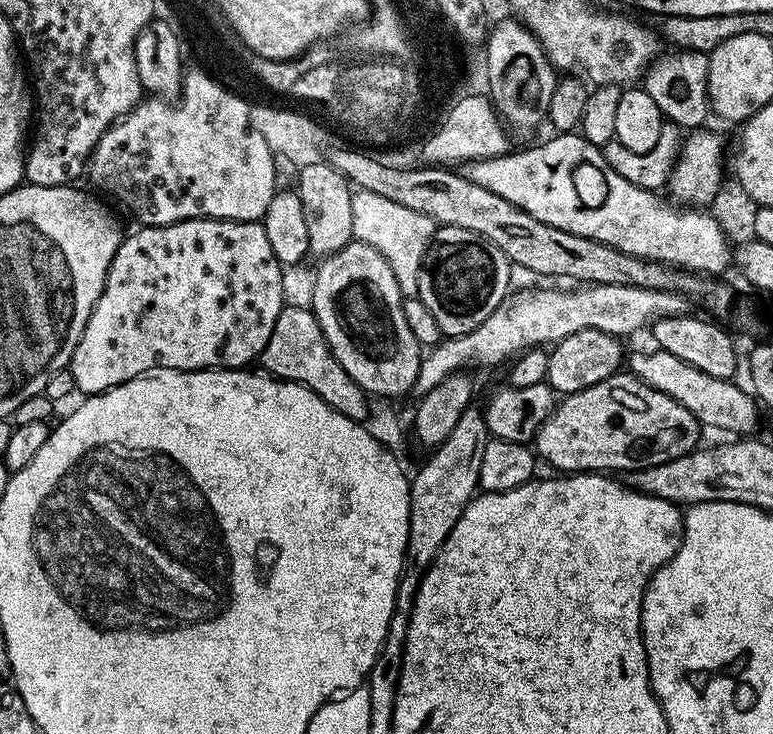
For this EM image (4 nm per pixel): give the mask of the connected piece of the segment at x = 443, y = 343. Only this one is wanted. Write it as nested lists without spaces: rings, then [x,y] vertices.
[[[585,283],[583,286],[568,286],[572,288],[568,288],[563,292],[560,288],[536,288],[533,292],[520,292],[515,296],[515,294],[509,295],[507,299],[505,299],[504,303],[500,304],[494,310],[494,314],[490,314],[490,318],[486,318],[486,322],[482,322],[482,326],[478,326],[474,330],[470,330],[470,334],[466,334],[465,336],[450,336],[444,339],[441,339],[439,344],[433,344],[431,347],[427,349],[423,353],[420,369],[418,370],[418,378],[416,379],[415,391],[417,393],[423,394],[429,392],[430,390],[434,390],[434,386],[438,386],[438,382],[442,382],[448,376],[454,376],[460,373],[463,373],[465,370],[472,370],[468,368],[488,368],[491,364],[500,364],[505,360],[505,362],[511,361],[513,357],[517,354],[537,346],[552,346],[555,345],[557,340],[561,340],[562,338],[566,338],[570,334],[578,334],[578,330],[602,330],[606,334],[610,334],[611,336],[617,338],[625,338],[624,336],[628,336],[631,332],[636,332],[639,328],[647,329],[650,325],[652,325],[655,320],[661,320],[662,318],[666,318],[667,316],[687,316],[689,315],[690,308],[688,308],[688,304],[690,305],[689,297],[683,296],[682,294],[678,294],[677,292],[667,292],[666,290],[654,290],[653,288],[639,288],[638,286],[618,286],[617,284],[589,284]]]

